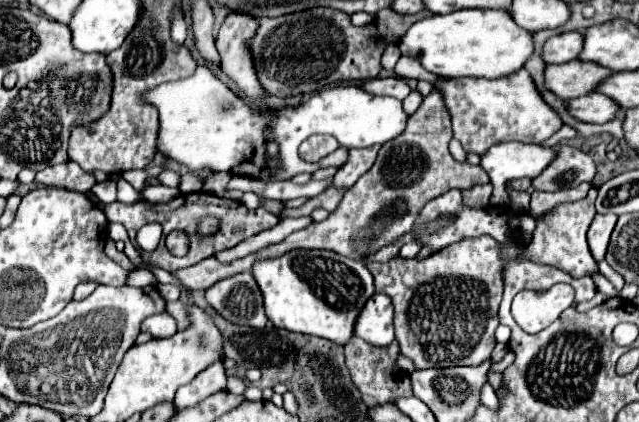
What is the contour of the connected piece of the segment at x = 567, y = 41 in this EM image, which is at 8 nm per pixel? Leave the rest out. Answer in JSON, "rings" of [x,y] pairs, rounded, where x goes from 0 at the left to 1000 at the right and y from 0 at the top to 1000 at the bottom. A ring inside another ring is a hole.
{"rings":[[[878,78],[878,83],[862,88],[853,102],[850,140],[859,154],[890,149],[890,145],[903,140],[909,121],[912,121],[912,83],[909,78]]]}

